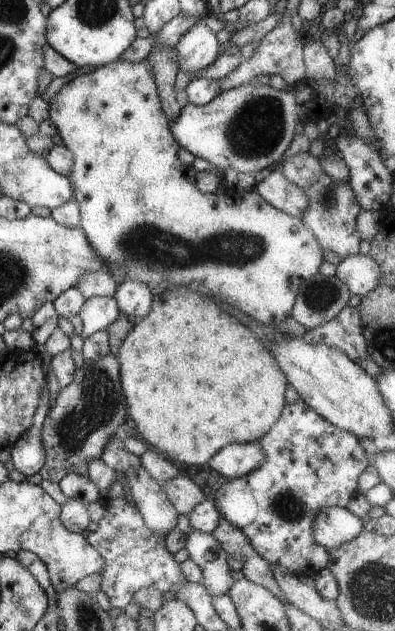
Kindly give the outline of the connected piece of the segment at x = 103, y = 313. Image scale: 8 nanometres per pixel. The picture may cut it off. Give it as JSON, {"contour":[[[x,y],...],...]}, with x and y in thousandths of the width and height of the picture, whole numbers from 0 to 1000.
{"contour":[[[233,471],[218,474],[200,499],[208,506],[205,532],[220,532],[248,525],[268,525],[306,496],[289,471]]]}

